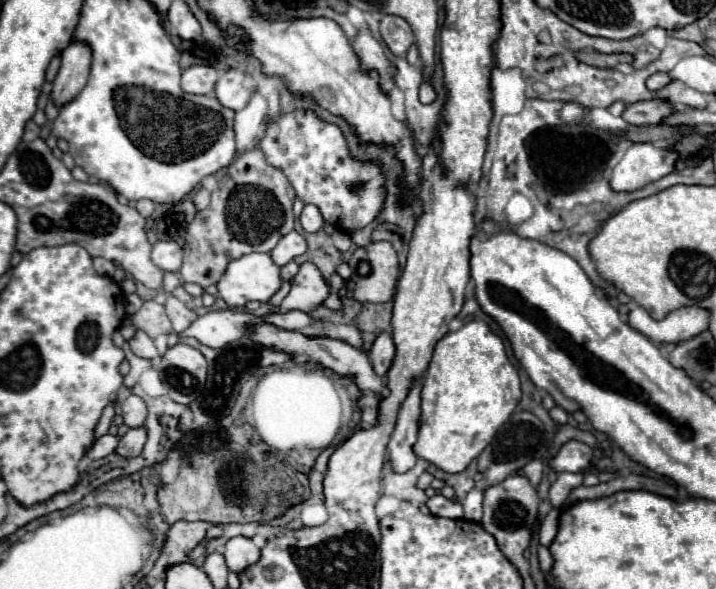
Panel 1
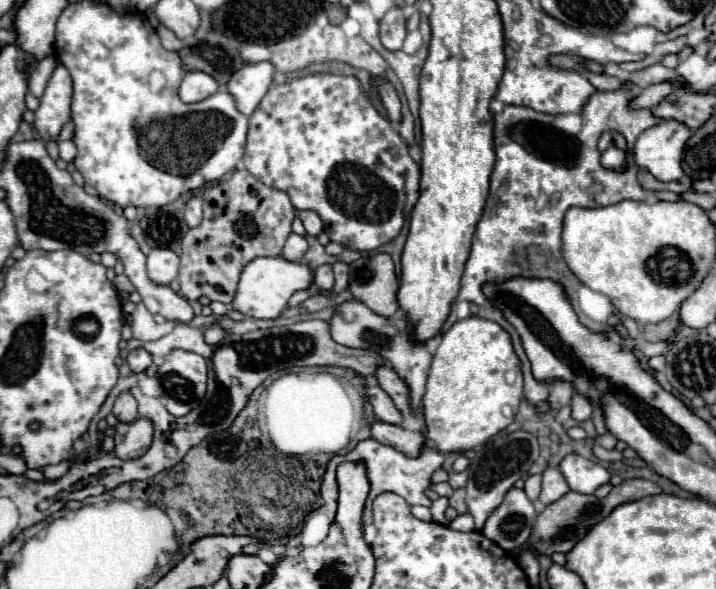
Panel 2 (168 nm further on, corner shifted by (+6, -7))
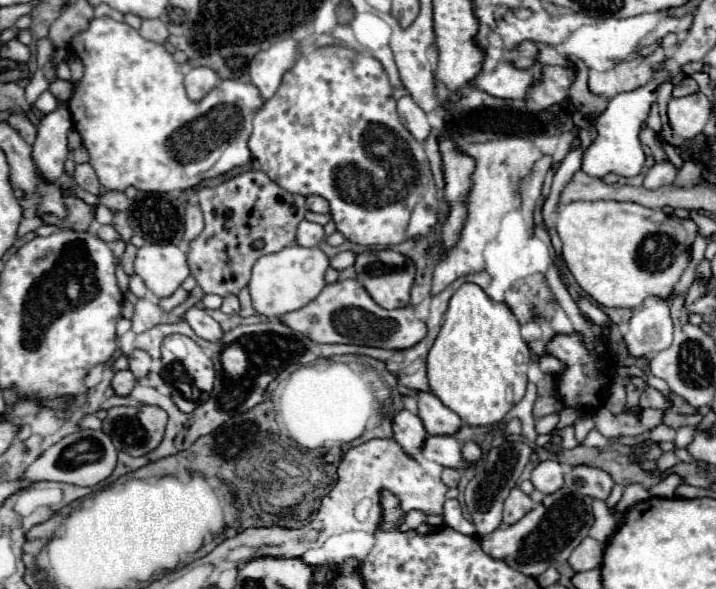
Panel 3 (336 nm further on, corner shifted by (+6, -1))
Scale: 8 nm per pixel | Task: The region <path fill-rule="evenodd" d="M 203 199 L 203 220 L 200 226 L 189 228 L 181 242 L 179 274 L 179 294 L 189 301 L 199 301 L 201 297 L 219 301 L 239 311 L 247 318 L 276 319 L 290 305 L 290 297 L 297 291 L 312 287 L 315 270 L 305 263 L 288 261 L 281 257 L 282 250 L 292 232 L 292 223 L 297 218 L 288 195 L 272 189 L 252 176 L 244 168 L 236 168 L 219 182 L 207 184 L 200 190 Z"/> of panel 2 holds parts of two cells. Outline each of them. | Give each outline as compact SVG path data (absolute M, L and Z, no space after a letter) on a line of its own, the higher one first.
M236 168L219 182L207 184L200 190L203 199L203 220L200 226L189 228L181 242L179 274L179 294L189 301L199 301L201 297L219 301L231 306L240 282L240 274L252 260L260 257L278 257L292 232L292 223L297 218L288 195L278 189L272 189L252 176L244 168Z
M281 256L256 258L241 271L231 308L247 318L276 319L290 307L290 297L297 291L312 287L314 281L315 270L305 263L288 261Z

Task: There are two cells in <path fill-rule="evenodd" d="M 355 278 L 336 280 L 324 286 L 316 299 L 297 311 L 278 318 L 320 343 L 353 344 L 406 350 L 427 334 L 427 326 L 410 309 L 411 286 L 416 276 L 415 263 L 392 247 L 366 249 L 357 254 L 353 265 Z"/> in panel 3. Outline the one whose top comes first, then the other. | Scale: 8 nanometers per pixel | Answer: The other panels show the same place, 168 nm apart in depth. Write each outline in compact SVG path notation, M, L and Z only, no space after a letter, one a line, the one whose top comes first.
M392 247L366 249L357 254L353 265L355 279L368 291L379 307L399 309L411 305L411 286L416 276L415 263L408 257L397 253Z
M355 278L325 285L320 295L308 305L286 313L278 320L320 343L353 344L387 350L411 349L427 334L426 324L417 318L409 306L391 310L379 307Z

